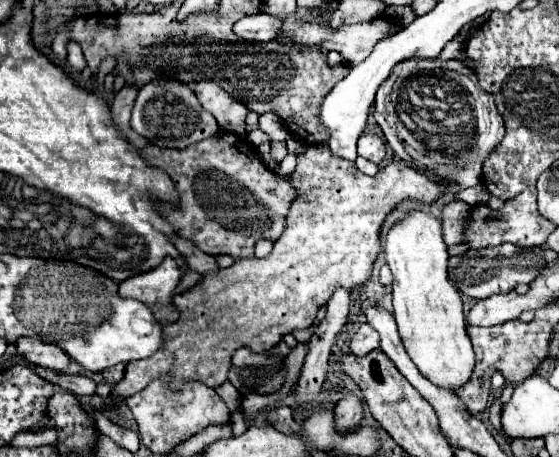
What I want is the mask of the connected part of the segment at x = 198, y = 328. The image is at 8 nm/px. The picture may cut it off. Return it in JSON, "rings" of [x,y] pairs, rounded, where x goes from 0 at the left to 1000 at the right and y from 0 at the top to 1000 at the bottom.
{"rings":[[[555,317],[540,339],[533,339],[533,361],[519,383],[519,405],[530,414],[530,435],[519,449],[512,501],[494,527],[487,554],[472,567],[422,567],[415,584],[394,589],[390,597],[372,597],[343,632],[315,646],[311,663],[322,676],[322,694],[318,702],[293,716],[297,751],[290,764],[283,764],[283,772],[275,772],[275,781],[233,790],[233,799],[225,799],[222,829],[204,847],[197,877],[200,886],[254,856],[265,834],[293,816],[308,816],[315,834],[351,829],[376,847],[397,842],[404,834],[411,781],[426,755],[447,755],[447,764],[476,768],[494,755],[504,733],[522,729],[526,720],[555,716],[569,672],[590,654],[601,624],[619,624],[619,632],[630,637],[637,624],[658,615],[665,575],[680,549],[676,510],[698,457],[705,457],[723,435],[773,444],[794,418],[787,400],[769,396],[762,383],[730,365],[723,352],[701,352],[669,387],[658,387],[644,379],[633,357],[597,344],[583,317]]]}

